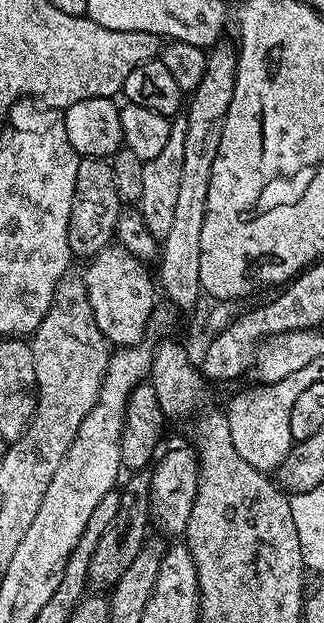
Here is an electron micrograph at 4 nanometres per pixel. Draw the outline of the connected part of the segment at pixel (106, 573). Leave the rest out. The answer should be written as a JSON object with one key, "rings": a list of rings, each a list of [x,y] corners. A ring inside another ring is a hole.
{"rings":[[[135,471],[130,474],[127,482],[124,480],[119,493],[117,515],[105,527],[105,535],[101,535],[101,543],[93,551],[93,559],[89,563],[88,582],[92,586],[107,585],[114,587],[125,575],[125,570],[131,566],[133,559],[137,559],[137,551],[141,551],[143,542],[148,540],[147,524],[152,524],[151,516],[151,475],[147,471]]]}

